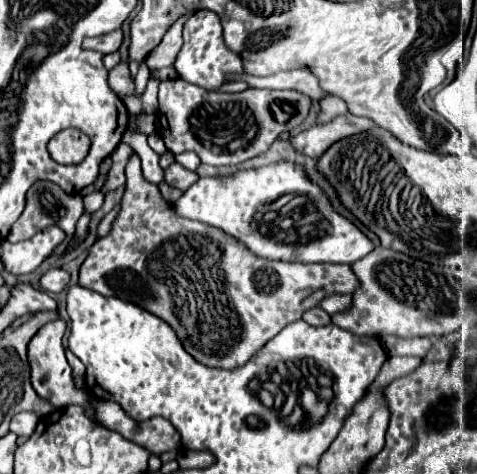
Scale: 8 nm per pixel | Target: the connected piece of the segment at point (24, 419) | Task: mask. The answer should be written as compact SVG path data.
M21 412L17 416L13 416L11 420L11 432L17 436L31 436L35 432L35 426L39 422L39 416L33 412Z

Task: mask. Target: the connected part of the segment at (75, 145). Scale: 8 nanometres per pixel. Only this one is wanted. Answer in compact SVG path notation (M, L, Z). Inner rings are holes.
M63 130L49 142L49 154L59 164L77 164L90 148L90 138L79 130Z

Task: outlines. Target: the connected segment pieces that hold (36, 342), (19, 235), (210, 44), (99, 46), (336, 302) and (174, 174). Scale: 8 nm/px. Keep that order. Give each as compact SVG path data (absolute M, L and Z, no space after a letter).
M53 320L49 324L45 324L29 342L29 366L31 366L31 384L35 388L35 392L45 398L49 404L53 404L53 408L65 408L69 404L79 404L84 409L85 414L99 424L95 411L90 402L90 394L87 389L77 388L75 380L73 380L73 370L65 358L63 352L63 336L65 336L65 320Z
M37 180L27 192L27 206L23 216L11 228L7 240L21 242L35 236L47 226L59 226L67 232L67 216L83 214L83 198L57 188L53 182Z
M197 10L185 24L183 24L183 48L177 54L173 64L179 78L191 84L197 84L205 90L219 90L223 84L229 82L233 74L245 74L241 66L241 58L235 56L223 42L223 28L219 16L209 10Z
M115 30L111 34L103 34L103 36L97 36L97 38L85 38L83 40L83 48L89 48L89 50L97 50L97 52L103 52L103 54L109 54L109 52L117 52L123 44L123 30Z
M333 294L321 302L321 308L327 314L337 314L337 312L345 312L345 308L349 308L349 304L353 304L349 294Z
M173 162L167 170L165 170L165 182L171 184L173 188L179 190L187 190L191 184L195 184L199 180L197 172L183 168L179 162Z

